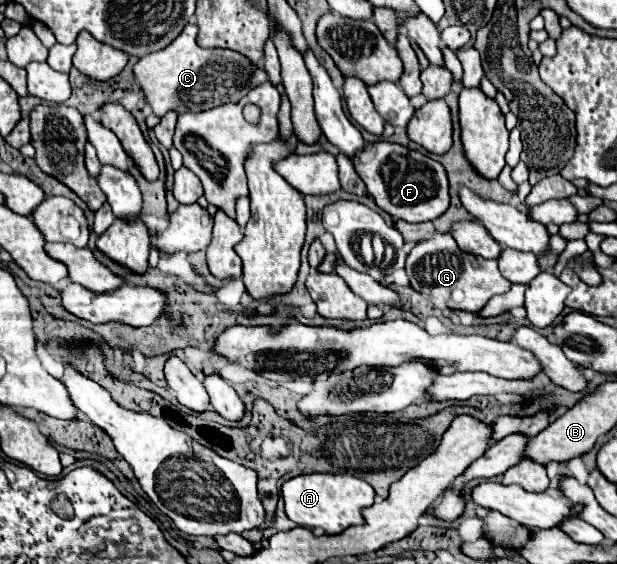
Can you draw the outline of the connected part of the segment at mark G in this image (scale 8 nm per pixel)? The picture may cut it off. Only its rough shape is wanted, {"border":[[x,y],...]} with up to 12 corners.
{"border":[[436,232],[414,246],[414,290],[452,310],[480,312],[512,286],[498,262]]}

